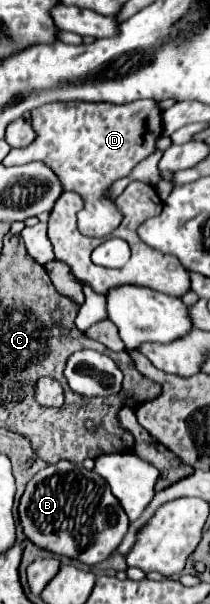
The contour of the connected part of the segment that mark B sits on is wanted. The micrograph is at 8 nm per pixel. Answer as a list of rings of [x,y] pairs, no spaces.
[[[70,461],[48,465],[28,481],[26,491],[20,497],[18,517],[26,539],[38,549],[76,559],[84,565],[96,565],[110,557],[130,523],[124,509],[118,505],[118,499],[112,495],[110,485],[106,485],[98,473]]]

